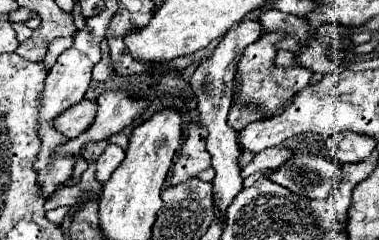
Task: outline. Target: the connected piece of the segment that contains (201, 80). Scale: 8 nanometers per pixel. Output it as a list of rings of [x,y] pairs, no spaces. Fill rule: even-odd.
[[[244,19],[238,25],[232,27],[230,33],[226,33],[218,45],[212,49],[212,53],[202,59],[196,73],[192,75],[190,83],[198,99],[198,125],[208,131],[206,137],[206,149],[212,155],[212,167],[216,169],[216,177],[212,181],[214,185],[214,211],[216,219],[222,223],[226,217],[228,205],[234,201],[234,197],[242,191],[242,177],[240,177],[240,147],[236,141],[236,131],[228,125],[228,111],[232,101],[228,101],[228,81],[232,81],[232,73],[236,73],[236,61],[240,61],[240,53],[260,39],[260,23]]]

